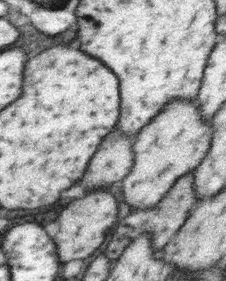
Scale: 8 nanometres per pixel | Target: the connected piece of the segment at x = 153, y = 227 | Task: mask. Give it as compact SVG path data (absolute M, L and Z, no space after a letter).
M191 172L183 176L180 180L177 180L177 184L171 187L171 190L169 190L168 194L164 196L164 199L161 200L159 204L148 209L133 209L131 214L125 217L121 221L121 224L115 229L104 254L115 262L133 240L147 232L153 236L154 249L161 254L165 246L172 242L173 237L181 230L181 227L184 226L185 221L189 219L192 209L199 201L194 184L195 177L194 173Z

